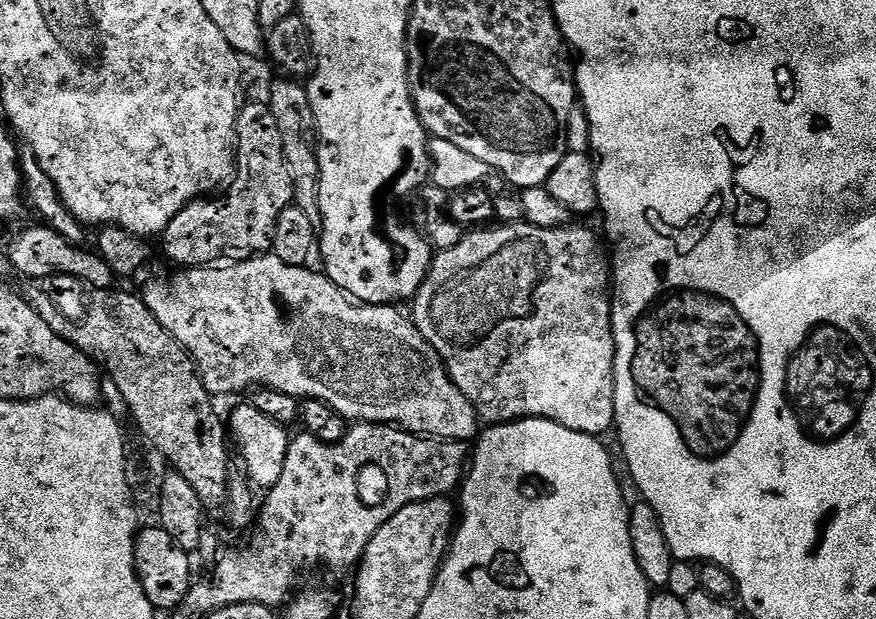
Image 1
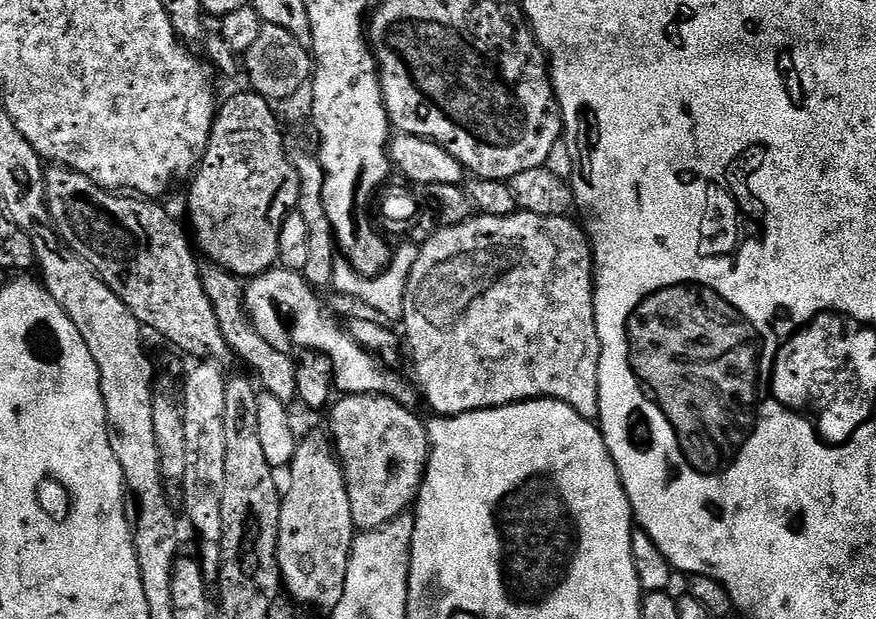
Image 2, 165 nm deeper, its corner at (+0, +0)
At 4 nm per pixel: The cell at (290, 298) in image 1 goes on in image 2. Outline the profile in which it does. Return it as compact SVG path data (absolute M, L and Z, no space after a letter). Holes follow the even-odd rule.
M277 266L247 281L244 302L258 333L276 348L283 349L289 336L300 350L321 352L327 356L332 363L332 378L337 393L350 396L390 396L399 404L415 405L415 400L418 400L417 389L411 383L408 385L398 373L391 372L391 367L385 366L359 344L349 329L344 324L340 325L332 317L331 310L315 295L319 296L301 273ZM284 324L292 324L292 329L287 332Z

